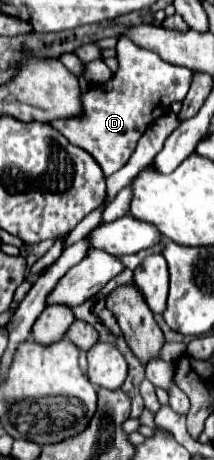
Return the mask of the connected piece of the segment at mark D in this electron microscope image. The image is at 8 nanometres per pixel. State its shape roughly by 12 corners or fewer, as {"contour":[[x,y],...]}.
{"contour":[[119,38],[119,70],[51,122],[105,176],[187,96],[191,70]]}

